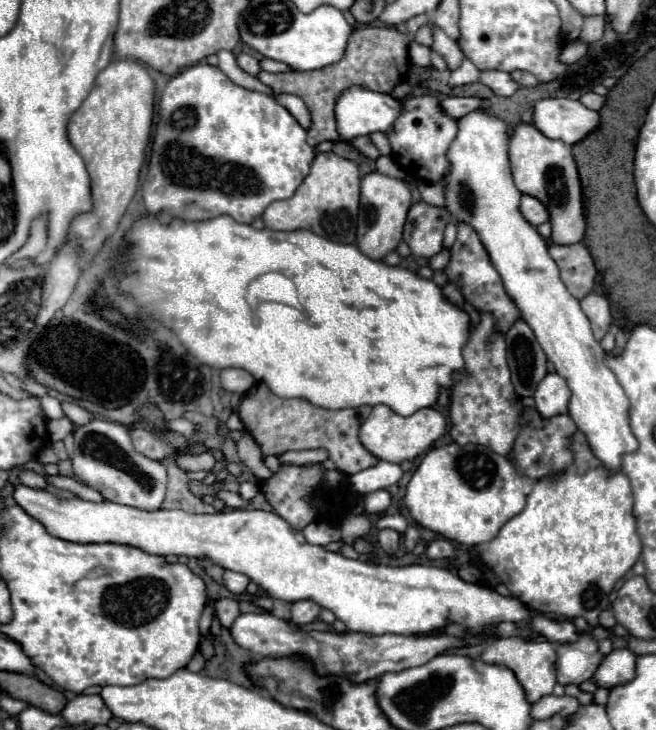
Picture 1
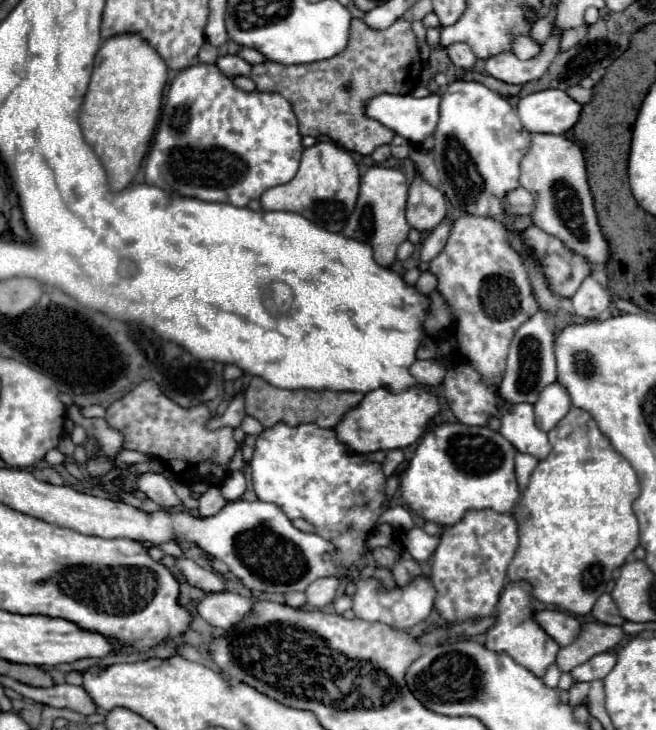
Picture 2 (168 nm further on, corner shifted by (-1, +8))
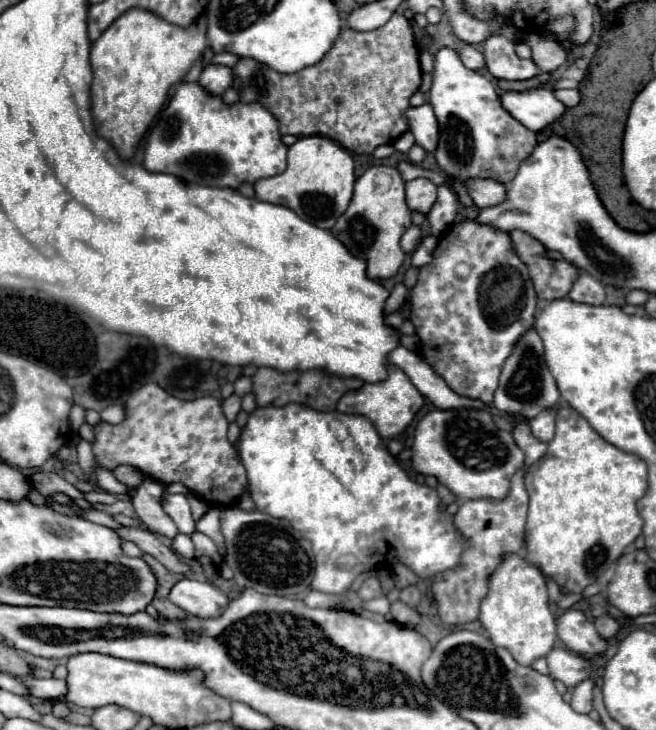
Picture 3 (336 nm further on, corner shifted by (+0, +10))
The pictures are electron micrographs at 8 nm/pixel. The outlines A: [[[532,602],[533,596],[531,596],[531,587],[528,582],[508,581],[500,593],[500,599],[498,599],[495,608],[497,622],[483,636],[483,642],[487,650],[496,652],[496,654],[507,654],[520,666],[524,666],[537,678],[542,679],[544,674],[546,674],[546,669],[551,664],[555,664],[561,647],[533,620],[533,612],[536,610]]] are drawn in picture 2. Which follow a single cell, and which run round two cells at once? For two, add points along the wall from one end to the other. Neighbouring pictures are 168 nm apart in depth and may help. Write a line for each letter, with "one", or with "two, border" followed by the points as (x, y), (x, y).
A: one

